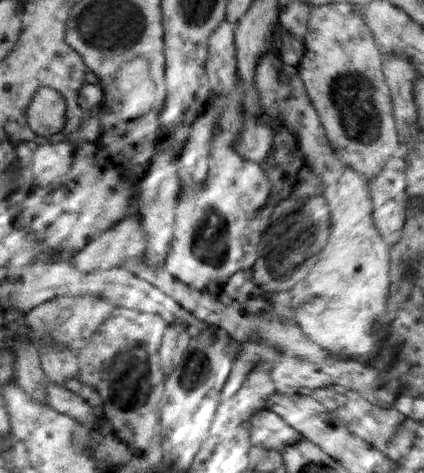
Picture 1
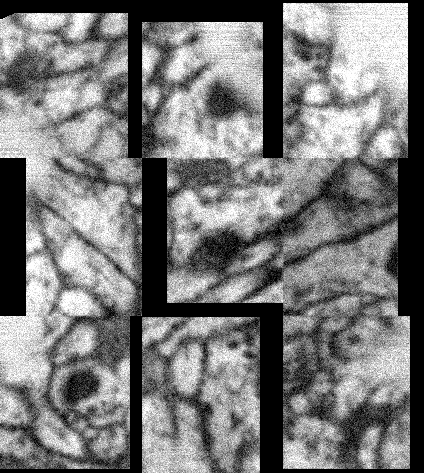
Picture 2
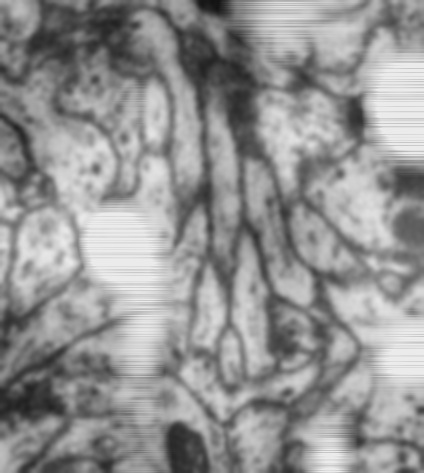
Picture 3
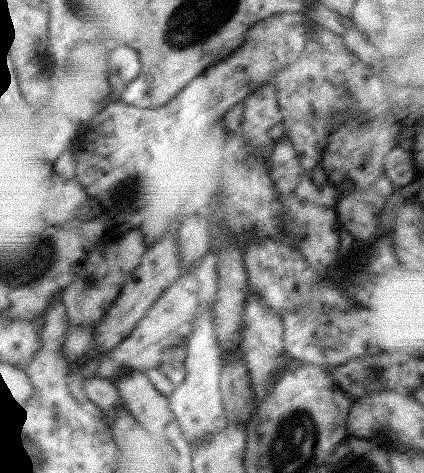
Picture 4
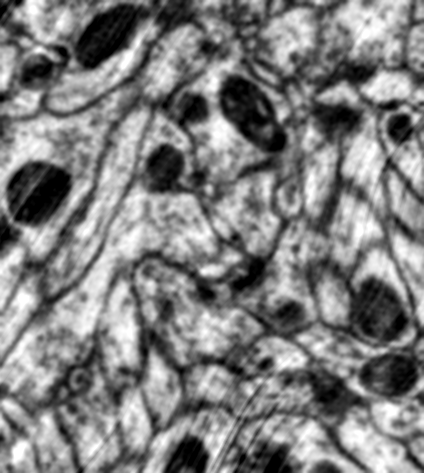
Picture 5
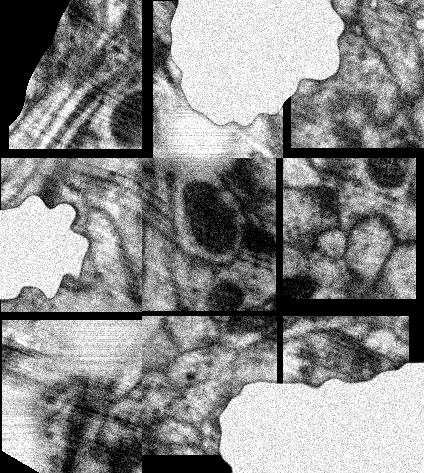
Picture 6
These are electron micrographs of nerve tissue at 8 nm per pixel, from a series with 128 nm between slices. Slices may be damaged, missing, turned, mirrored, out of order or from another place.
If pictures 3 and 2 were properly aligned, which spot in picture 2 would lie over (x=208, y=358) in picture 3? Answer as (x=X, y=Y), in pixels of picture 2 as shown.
(x=50, y=327)

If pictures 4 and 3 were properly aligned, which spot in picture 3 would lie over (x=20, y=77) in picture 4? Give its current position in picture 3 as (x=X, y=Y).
(x=421, y=43)

